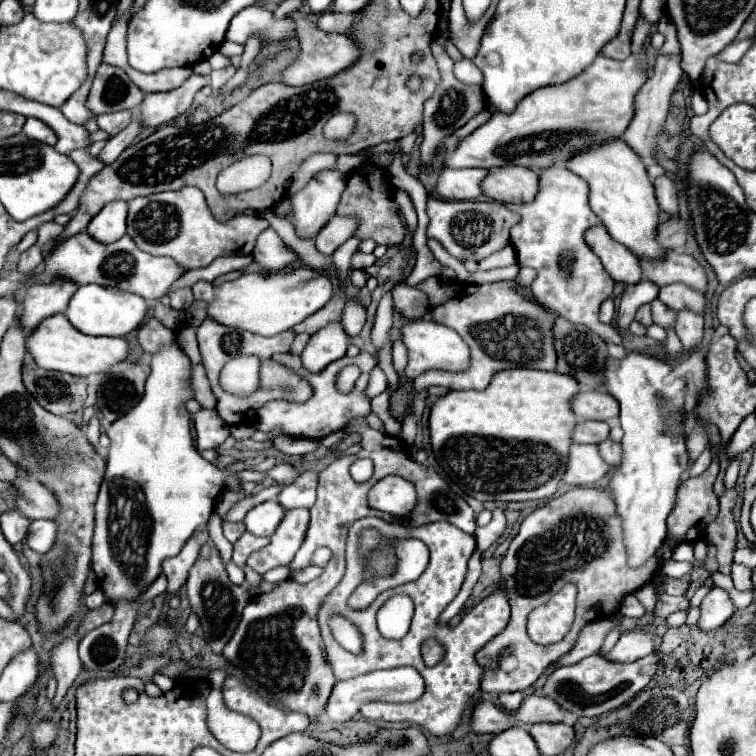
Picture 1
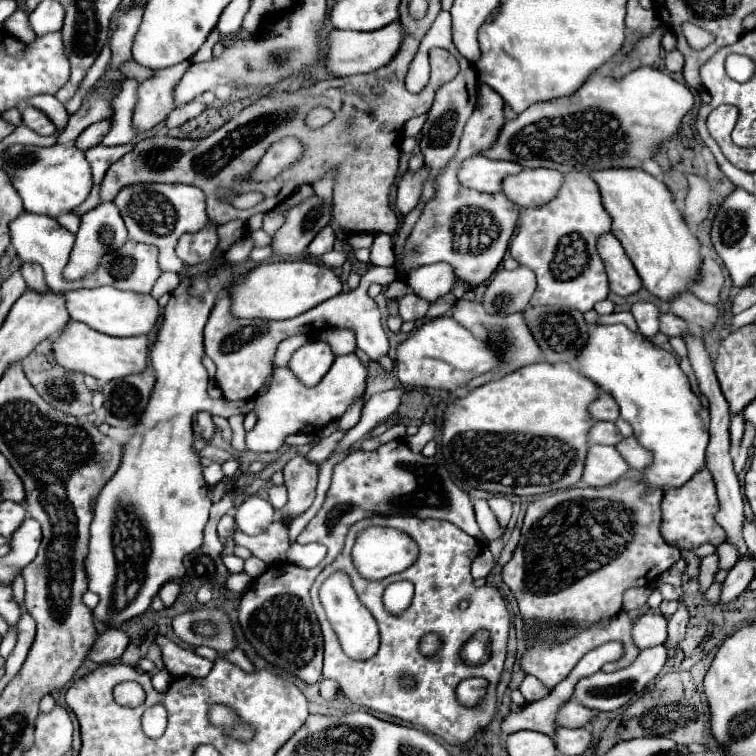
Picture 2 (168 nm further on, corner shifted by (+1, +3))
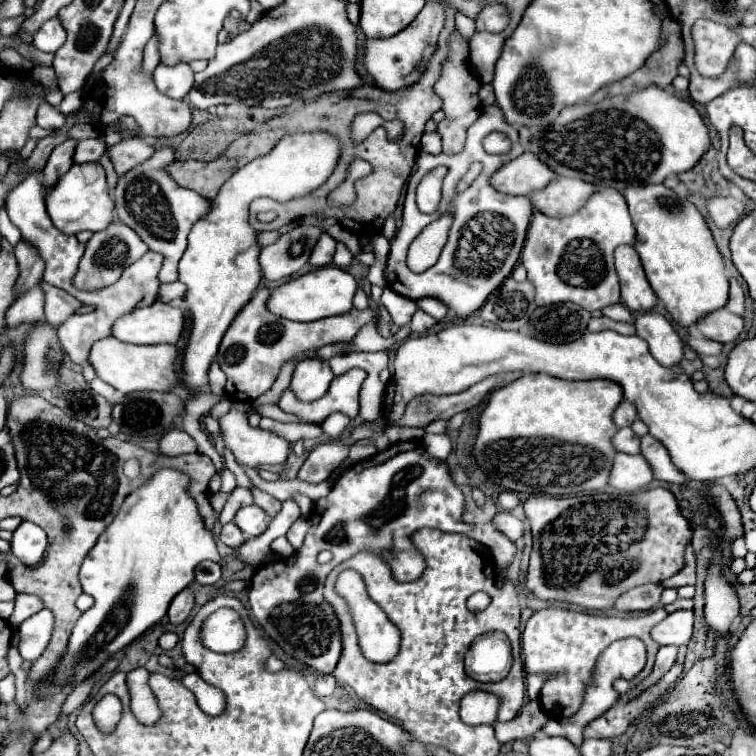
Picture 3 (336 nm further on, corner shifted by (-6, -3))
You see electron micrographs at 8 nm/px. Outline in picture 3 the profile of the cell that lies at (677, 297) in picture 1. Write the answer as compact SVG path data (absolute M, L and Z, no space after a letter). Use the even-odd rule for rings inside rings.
M717 310L707 314L703 320L699 320L697 328L701 330L701 334L705 334L705 338L727 344L733 342L741 330L743 330L743 318L737 314L731 314L729 310Z

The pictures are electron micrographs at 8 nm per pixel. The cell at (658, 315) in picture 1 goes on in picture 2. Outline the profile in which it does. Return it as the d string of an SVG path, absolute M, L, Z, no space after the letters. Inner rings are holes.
M670 312L660 314L660 332L666 336L682 336L688 330L688 324L682 318L676 318Z

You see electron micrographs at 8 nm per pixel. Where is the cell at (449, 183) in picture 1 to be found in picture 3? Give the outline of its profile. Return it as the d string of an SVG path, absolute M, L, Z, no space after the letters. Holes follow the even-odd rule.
M525 152L513 162L505 164L491 178L491 184L503 194L531 194L535 190L543 190L551 180L555 180L555 172L547 168L535 154Z

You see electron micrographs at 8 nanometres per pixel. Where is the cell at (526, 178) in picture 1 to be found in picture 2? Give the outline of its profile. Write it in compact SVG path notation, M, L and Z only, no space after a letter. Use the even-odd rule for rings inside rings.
M528 170L504 178L502 192L516 206L542 206L550 202L562 186L562 174L556 170Z

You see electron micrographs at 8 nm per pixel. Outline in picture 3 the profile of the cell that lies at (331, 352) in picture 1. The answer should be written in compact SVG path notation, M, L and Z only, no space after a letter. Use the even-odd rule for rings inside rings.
M305 358L295 366L289 390L301 402L313 402L313 400L319 400L329 390L329 384L333 378L335 376L325 360Z

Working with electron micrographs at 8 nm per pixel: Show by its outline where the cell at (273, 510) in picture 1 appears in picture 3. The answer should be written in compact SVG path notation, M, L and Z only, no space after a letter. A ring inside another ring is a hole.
M255 504L239 508L239 512L235 514L233 522L249 538L259 536L259 534L263 534L267 530L267 514L259 506L255 506Z

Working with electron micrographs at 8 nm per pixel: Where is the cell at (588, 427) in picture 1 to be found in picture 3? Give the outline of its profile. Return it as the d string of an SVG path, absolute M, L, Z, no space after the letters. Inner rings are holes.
M621 428L615 438L613 438L613 444L619 452L625 452L625 454L639 454L641 448L639 448L639 436L631 430L631 428Z

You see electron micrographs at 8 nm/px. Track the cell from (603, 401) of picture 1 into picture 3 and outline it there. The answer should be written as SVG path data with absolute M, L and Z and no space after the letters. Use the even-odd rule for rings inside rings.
M623 400L623 402L619 404L619 408L615 410L615 414L613 414L613 420L615 420L617 428L631 426L635 418L637 418L637 408L635 408L635 404L631 404L631 402L627 402L627 400Z

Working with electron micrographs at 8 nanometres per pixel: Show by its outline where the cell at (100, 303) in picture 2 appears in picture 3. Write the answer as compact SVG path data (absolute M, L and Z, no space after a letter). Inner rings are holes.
M153 302L151 306L137 308L131 314L119 318L113 326L113 336L129 344L177 344L185 326L185 310L171 308L163 302Z

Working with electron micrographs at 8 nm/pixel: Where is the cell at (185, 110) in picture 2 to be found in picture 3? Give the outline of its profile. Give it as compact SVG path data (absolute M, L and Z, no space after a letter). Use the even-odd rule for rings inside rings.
M163 146L155 150L153 158L147 162L131 168L127 174L123 174L117 182L117 188L113 192L115 196L115 212L117 218L127 224L131 230L139 234L139 238L151 246L153 252L163 256L163 266L158 278L161 283L171 283L177 280L177 262L181 260L185 248L187 248L187 234L191 226L203 218L211 204L203 196L199 196L193 190L181 188L167 176L167 162L173 162L173 150L169 146Z

